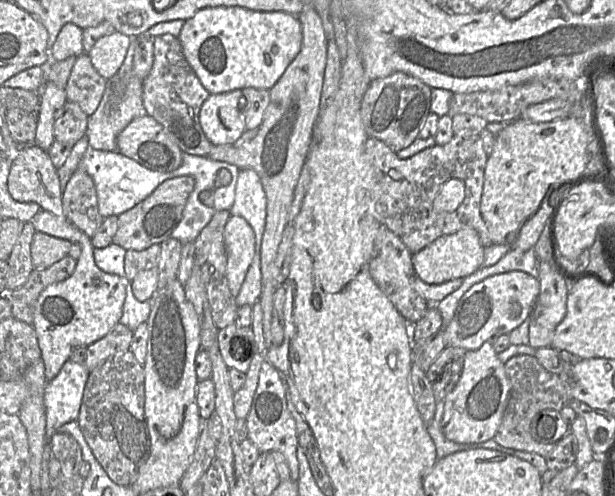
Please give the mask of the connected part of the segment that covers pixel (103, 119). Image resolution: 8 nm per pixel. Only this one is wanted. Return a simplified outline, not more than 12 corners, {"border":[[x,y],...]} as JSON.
{"border":[[137,40],[107,87],[97,110],[88,116],[90,148],[117,151],[119,133],[147,115],[138,78],[121,99],[114,87],[133,68]]}

